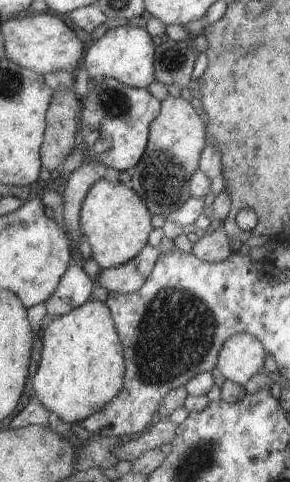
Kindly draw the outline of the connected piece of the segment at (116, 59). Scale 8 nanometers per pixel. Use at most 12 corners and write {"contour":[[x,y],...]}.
{"contour":[[131,23],[85,51],[90,82],[145,88],[157,40]]}

